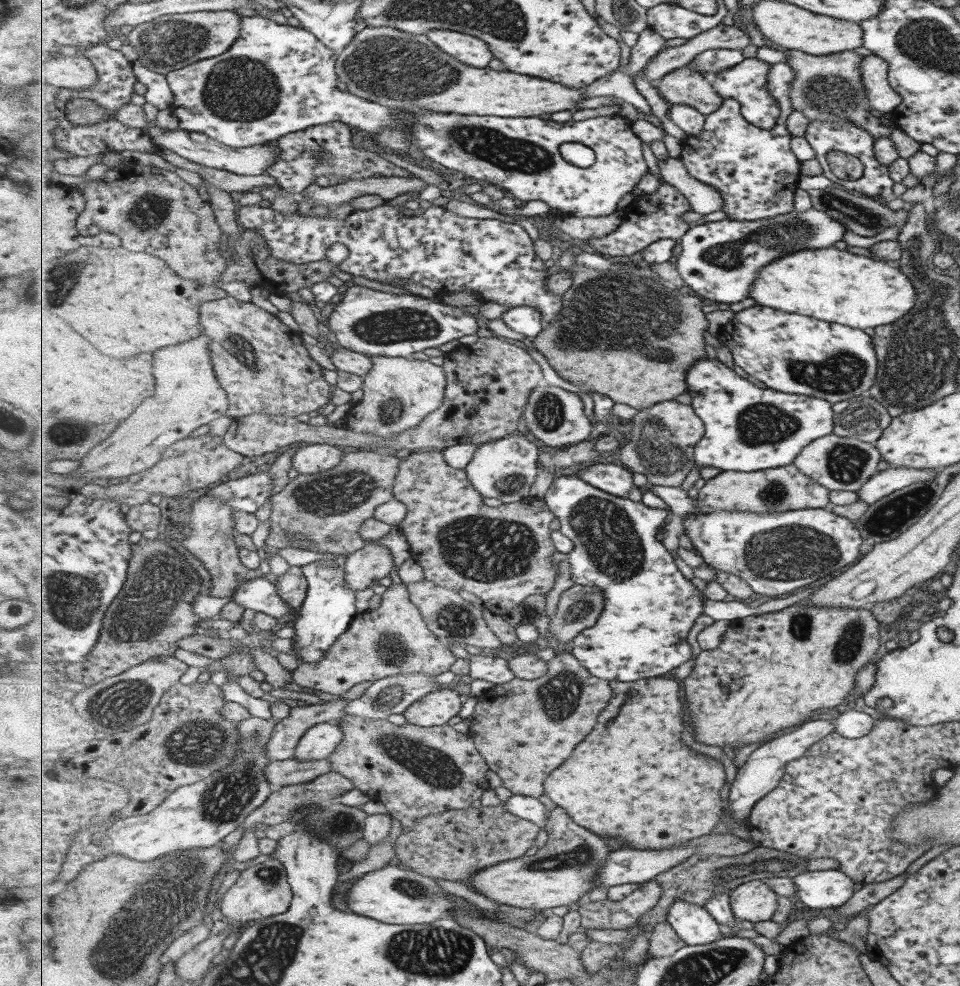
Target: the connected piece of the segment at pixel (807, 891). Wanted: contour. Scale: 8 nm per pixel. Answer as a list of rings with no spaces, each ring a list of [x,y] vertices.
[[[837,869],[805,871],[791,877],[797,886],[796,899],[820,912],[845,905],[858,887],[854,879]]]

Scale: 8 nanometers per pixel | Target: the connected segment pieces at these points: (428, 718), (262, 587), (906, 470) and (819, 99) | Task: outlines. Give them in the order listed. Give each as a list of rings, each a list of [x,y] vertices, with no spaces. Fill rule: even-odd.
[[[452,685],[446,686],[415,702],[404,713],[404,718],[408,723],[417,726],[441,726],[461,712],[463,703],[461,694],[457,690],[452,690]]]
[[[262,577],[243,582],[233,594],[233,601],[243,608],[264,612],[275,618],[285,618],[295,612],[299,613],[299,609],[291,609],[281,598],[276,583],[269,583],[269,580]]]
[[[889,467],[873,474],[856,490],[857,501],[870,505],[877,499],[914,483],[935,480],[938,470],[911,467]]]
[[[785,50],[785,62],[795,69],[795,80],[791,86],[791,103],[795,110],[801,112],[809,122],[843,123],[843,121],[851,121],[865,129],[873,140],[877,137],[889,136],[890,128],[869,113],[871,106],[867,102],[867,94],[865,94],[861,72],[859,72],[861,59],[863,56],[853,51],[815,56],[800,50]]]

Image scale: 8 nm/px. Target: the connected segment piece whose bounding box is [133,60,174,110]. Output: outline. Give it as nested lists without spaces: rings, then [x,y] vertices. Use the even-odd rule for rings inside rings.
[[[137,60],[134,61],[133,68],[138,81],[146,85],[145,100],[158,110],[171,107],[174,103],[174,94],[166,75],[153,72]]]

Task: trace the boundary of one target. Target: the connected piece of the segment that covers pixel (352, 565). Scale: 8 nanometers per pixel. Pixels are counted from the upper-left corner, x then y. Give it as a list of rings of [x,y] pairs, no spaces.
[[[371,541],[361,550],[348,555],[344,567],[345,582],[356,592],[371,588],[377,584],[375,580],[389,576],[395,568],[395,560],[389,548],[381,546],[380,541]]]

